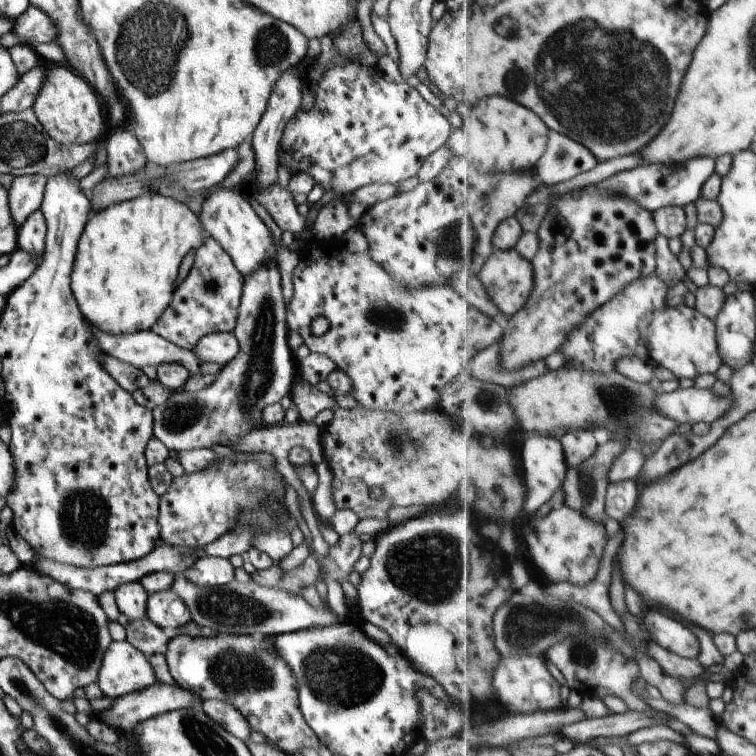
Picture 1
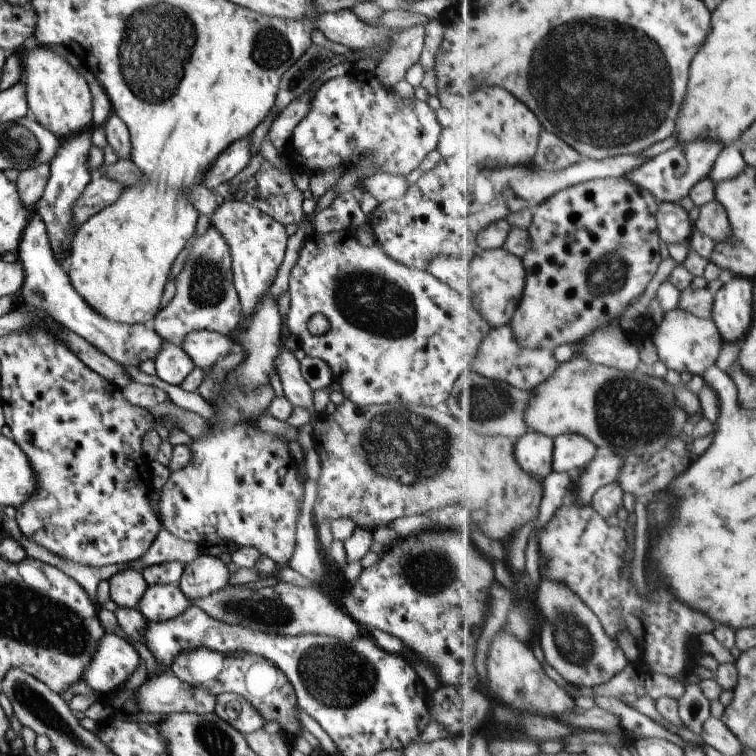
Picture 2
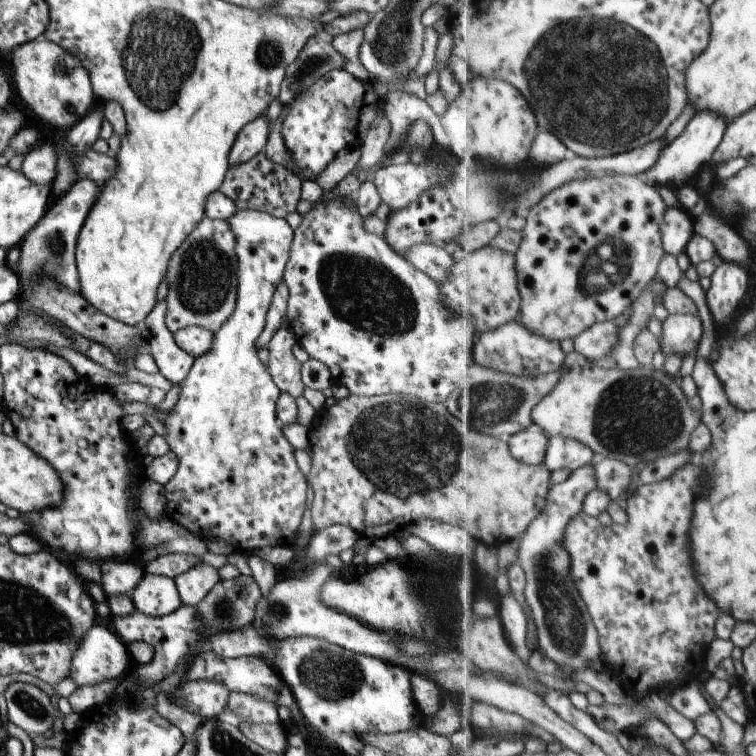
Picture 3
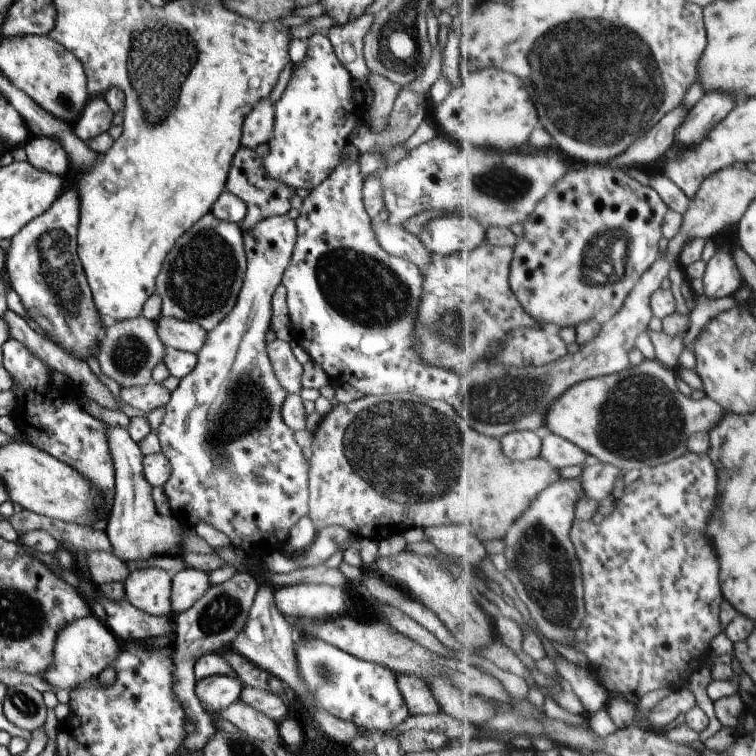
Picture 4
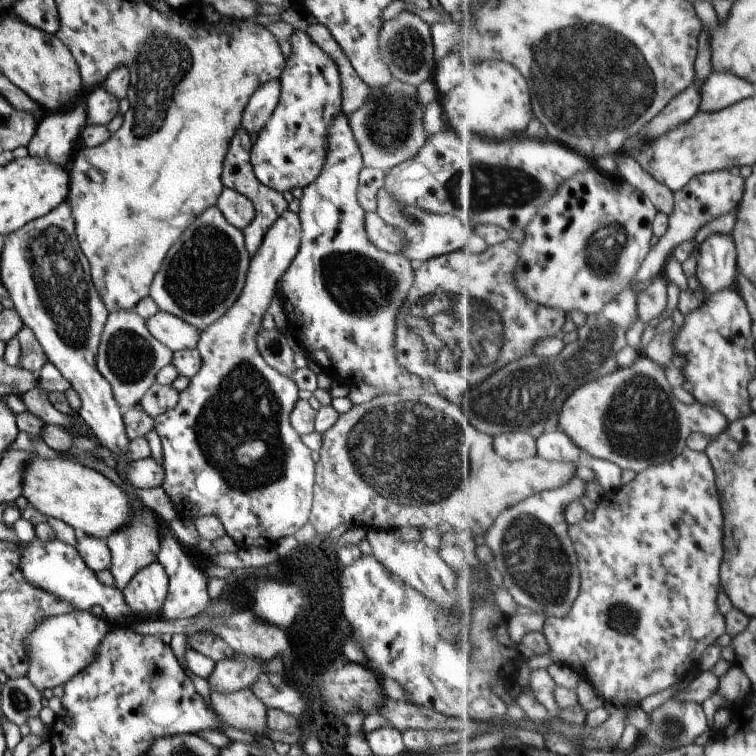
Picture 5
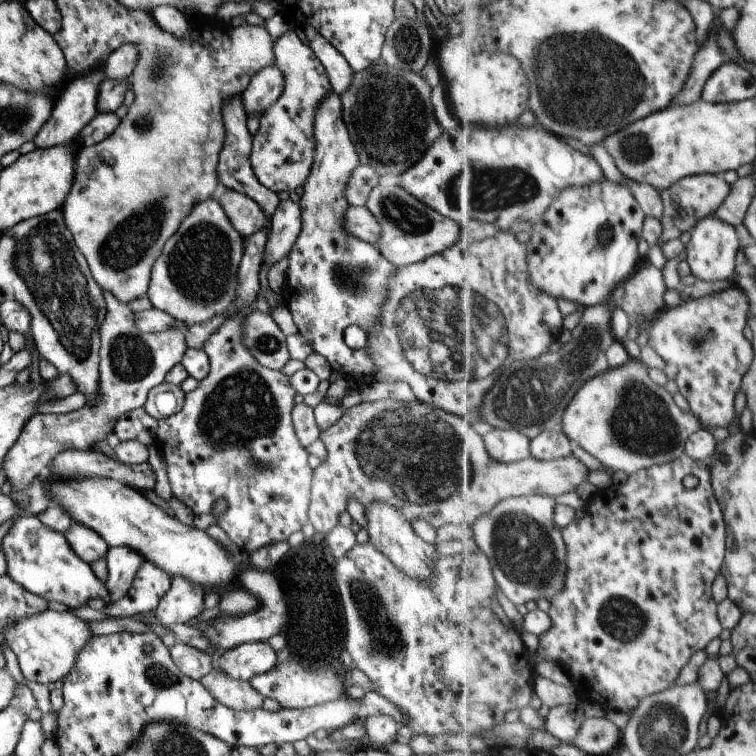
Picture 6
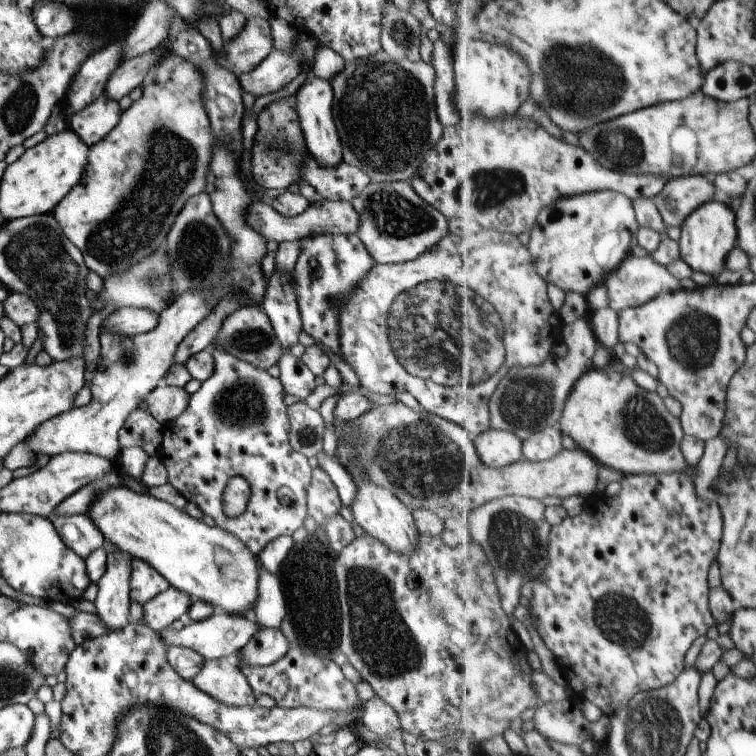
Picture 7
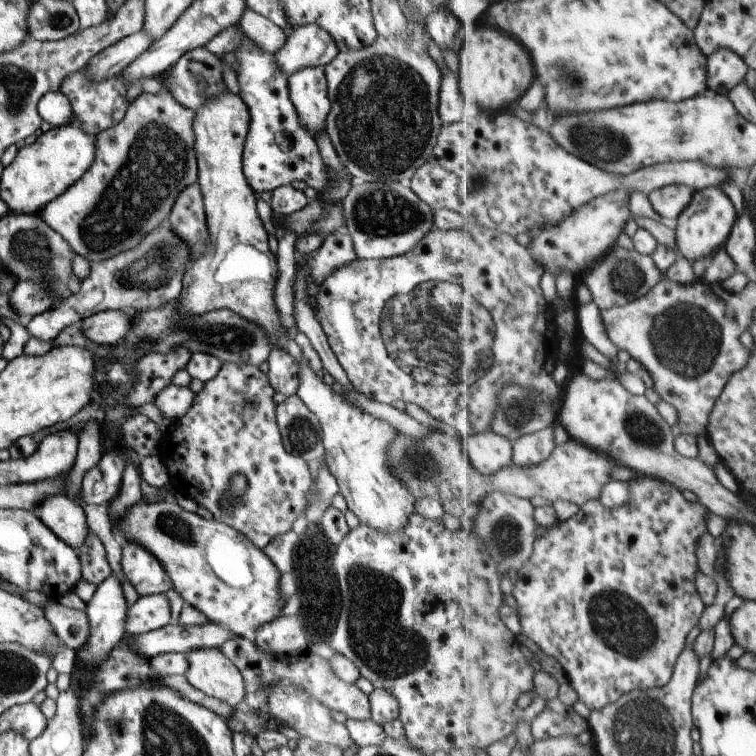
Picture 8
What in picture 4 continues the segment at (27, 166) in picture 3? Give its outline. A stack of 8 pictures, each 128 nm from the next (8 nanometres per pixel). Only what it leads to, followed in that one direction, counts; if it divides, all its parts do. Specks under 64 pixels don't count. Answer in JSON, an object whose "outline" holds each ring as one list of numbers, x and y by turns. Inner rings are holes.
{"outline":[[30,137,21,147,25,151,27,164,31,164,35,170,43,170,59,178,67,172,67,154,57,140]]}

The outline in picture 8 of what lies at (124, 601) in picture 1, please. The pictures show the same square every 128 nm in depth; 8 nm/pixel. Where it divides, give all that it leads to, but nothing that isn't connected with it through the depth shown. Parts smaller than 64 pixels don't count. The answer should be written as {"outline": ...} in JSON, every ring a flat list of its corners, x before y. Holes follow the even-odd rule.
{"outline":[[55,494,37,502,33,514,49,528,49,530,73,550,77,550,87,538,87,524,83,509,67,496]]}

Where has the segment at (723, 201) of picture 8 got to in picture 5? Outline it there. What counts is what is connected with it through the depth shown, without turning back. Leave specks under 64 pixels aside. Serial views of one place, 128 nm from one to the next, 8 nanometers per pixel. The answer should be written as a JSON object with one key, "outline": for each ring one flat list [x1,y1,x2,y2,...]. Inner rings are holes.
{"outline":[[731,234,707,237,697,257,697,278,707,294,737,287,738,252]]}

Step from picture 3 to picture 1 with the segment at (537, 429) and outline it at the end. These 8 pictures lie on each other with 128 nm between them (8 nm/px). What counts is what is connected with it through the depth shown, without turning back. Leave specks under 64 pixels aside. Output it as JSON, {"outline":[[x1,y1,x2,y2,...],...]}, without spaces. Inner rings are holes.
{"outline":[[533,436,527,438,521,445,520,460,524,474,524,483,529,488,529,500,525,504,526,516,534,516,535,510,539,510,545,502,559,492,568,479,569,464,565,458,565,450,560,439,554,436]]}

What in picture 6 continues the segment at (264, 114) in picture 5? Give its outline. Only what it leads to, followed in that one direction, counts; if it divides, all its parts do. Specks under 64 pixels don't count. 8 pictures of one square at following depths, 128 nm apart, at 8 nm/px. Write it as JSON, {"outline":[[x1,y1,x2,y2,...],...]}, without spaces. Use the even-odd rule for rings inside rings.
{"outline":[[275,63,255,72,240,96,246,116,259,118,281,96,282,83,283,76]]}

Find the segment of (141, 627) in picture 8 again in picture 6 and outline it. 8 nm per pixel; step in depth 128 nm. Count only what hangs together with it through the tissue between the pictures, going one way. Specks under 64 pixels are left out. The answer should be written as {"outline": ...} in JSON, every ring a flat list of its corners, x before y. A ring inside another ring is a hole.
{"outline":[[181,576,170,577,170,587,161,596,154,610,157,622,169,629,171,624,181,624,196,618,203,611,203,588,197,582]]}

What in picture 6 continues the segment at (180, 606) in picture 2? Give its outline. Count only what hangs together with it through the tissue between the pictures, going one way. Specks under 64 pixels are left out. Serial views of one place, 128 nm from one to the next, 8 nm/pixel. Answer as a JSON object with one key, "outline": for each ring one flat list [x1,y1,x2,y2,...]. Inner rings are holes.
{"outline":[[149,561,135,572,129,590,119,599,104,605,100,612,109,616,131,616,154,611,170,587,170,577]]}

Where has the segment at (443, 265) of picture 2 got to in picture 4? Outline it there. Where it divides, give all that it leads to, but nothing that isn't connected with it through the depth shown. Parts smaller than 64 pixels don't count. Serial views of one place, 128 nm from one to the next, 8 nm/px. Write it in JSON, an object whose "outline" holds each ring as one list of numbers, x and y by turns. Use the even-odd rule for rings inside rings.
{"outline":[[378,218,371,220,371,223,377,244,387,254,407,260,416,266,421,274,425,274,433,256,423,248,423,244,416,236,405,232,401,225,387,224,386,221,381,221]]}

